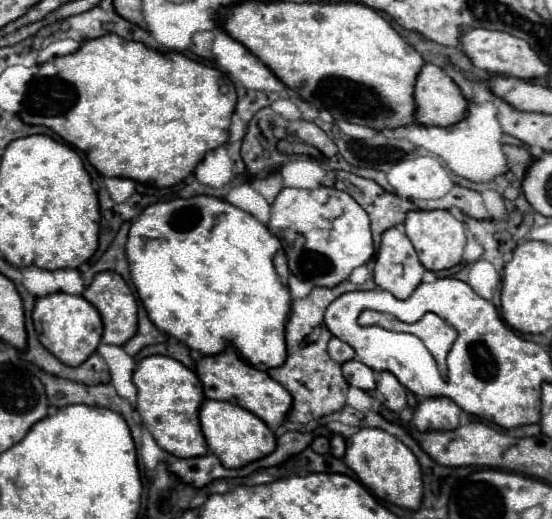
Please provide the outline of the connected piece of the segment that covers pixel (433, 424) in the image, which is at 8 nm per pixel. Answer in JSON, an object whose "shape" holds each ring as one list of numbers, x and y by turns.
{"shape":[[448,397,420,399,412,423,418,431,448,431,460,425,460,407]]}

